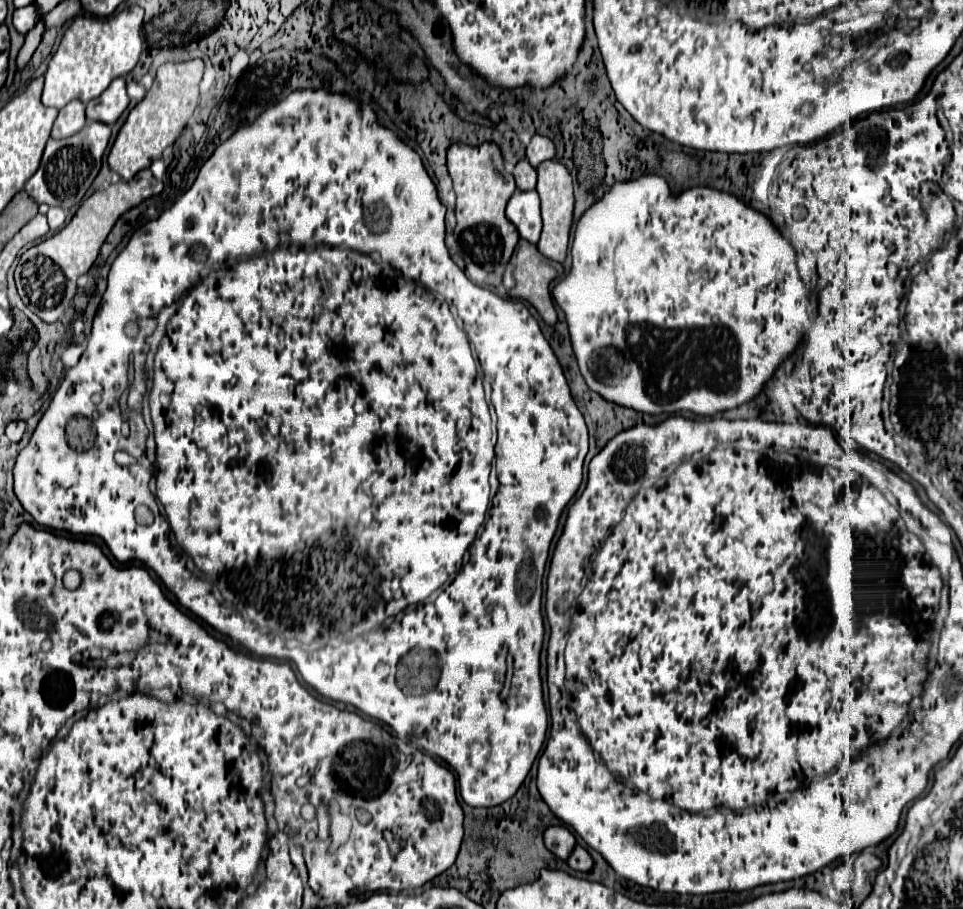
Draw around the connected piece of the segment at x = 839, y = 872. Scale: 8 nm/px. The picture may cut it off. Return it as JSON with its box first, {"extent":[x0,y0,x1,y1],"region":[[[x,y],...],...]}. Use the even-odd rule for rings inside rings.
{"extent":[832,862,852,892],"region":[[[846,862],[844,866],[840,866],[840,868],[836,868],[834,870],[834,880],[832,880],[832,884],[834,884],[834,888],[838,890],[838,892],[848,892],[850,890],[850,886],[852,886],[852,866]]]}

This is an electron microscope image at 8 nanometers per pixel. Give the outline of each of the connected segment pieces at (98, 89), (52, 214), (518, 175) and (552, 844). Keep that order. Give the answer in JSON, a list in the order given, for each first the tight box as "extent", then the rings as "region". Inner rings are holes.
[{"extent":[42,6,144,108],"region":[[[140,6],[124,8],[118,14],[108,18],[98,16],[76,16],[66,28],[58,50],[48,62],[48,70],[44,74],[44,92],[42,104],[64,108],[72,100],[80,100],[88,104],[98,98],[114,78],[128,74],[140,58],[142,52],[142,20],[144,10]]]},{"extent":[48,208,66,230],"region":[[[50,208],[48,210],[48,224],[50,224],[50,230],[60,230],[64,226],[64,220],[66,220],[66,212],[62,208]]]},{"extent":[514,160,538,190],"region":[[[520,160],[514,168],[514,178],[516,178],[516,186],[518,190],[536,190],[536,180],[538,180],[538,172],[536,168],[530,166],[528,160]]]},{"extent":[544,826,576,860],"region":[[[550,826],[544,832],[544,844],[546,844],[546,848],[554,856],[566,860],[568,854],[570,854],[570,850],[574,848],[576,840],[574,840],[574,836],[572,836],[572,832],[568,828],[564,828],[564,826]]]}]

